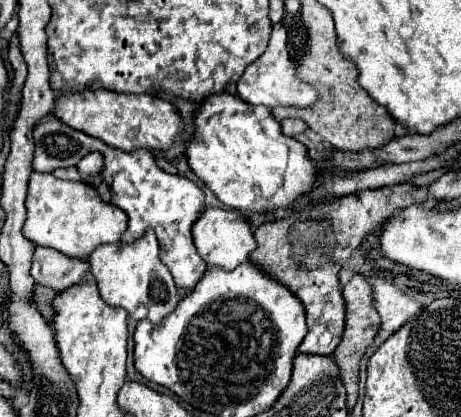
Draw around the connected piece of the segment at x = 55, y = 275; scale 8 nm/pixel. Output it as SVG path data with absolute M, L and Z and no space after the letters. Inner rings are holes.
M36 246L30 274L36 284L48 286L52 290L66 290L68 286L74 286L82 280L82 276L88 270L88 262L68 258L58 250Z

